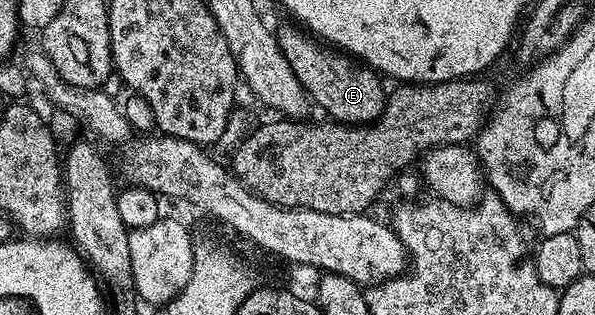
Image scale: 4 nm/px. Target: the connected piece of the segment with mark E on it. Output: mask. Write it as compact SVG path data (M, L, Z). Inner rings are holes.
M288 25L276 27L277 43L283 56L287 56L287 64L291 64L291 72L295 72L302 91L308 97L310 94L314 104L322 106L334 122L344 122L351 126L367 126L370 122L376 122L385 110L387 97L382 75L314 38L300 25Z

